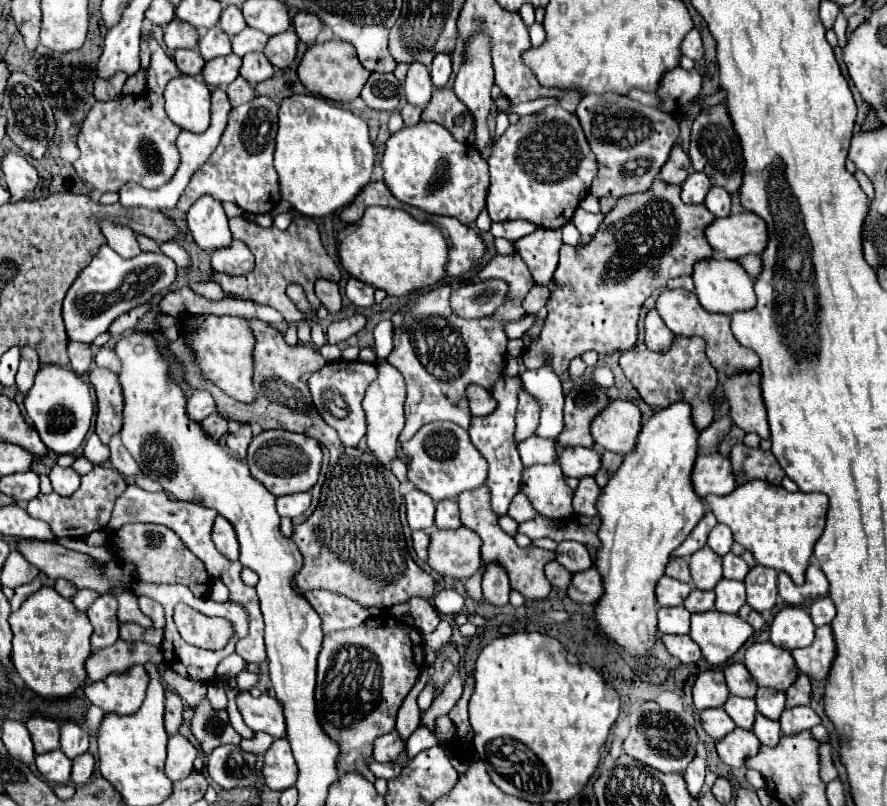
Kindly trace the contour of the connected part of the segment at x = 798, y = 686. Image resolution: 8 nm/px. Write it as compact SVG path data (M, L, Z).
M799 674L797 680L795 680L795 684L785 694L787 694L787 708L809 704L809 698L811 698L809 678L805 674Z

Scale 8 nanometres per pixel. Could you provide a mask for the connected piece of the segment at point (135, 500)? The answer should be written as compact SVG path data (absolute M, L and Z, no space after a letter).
M129 484L127 490L115 500L115 506L113 506L113 514L111 514L111 520L109 520L109 530L115 532L117 528L121 528L123 524L129 524L129 522L149 522L149 524L163 524L167 528L171 528L181 540L183 544L197 556L205 562L205 568L207 572L213 576L213 578L221 578L223 584L229 588L229 600L231 602L237 602L241 604L245 610L247 610L247 616L249 616L249 632L245 638L237 640L237 646L235 646L235 652L247 660L247 662L263 662L267 656L265 656L265 644L263 644L263 616L261 616L261 610L259 610L259 598L255 594L255 588L249 588L243 584L241 580L241 562L229 562L229 560L223 560L223 556L215 550L213 542L211 542L211 526L213 526L213 520L215 520L217 512L211 510L211 508L205 508L205 506L199 506L199 504L193 504L193 502L179 502L179 500L169 500L167 492L145 492L141 488L137 488L135 484Z

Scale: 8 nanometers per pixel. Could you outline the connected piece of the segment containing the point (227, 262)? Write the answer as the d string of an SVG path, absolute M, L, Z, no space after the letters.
M233 240L231 246L213 250L211 266L215 272L223 272L229 276L245 276L253 270L253 254L241 240Z

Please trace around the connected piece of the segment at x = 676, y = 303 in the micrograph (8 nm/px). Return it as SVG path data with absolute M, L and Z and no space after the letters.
M685 288L665 290L659 294L655 308L673 334L699 336L705 340L705 354L719 374L731 376L733 372L749 372L749 370L755 370L759 366L759 356L751 348L741 346L735 340L735 336L731 334L731 328L729 328L731 318L729 316L717 316L713 312L705 312L705 308L701 308L701 304L697 304L697 296L693 292L689 292Z

